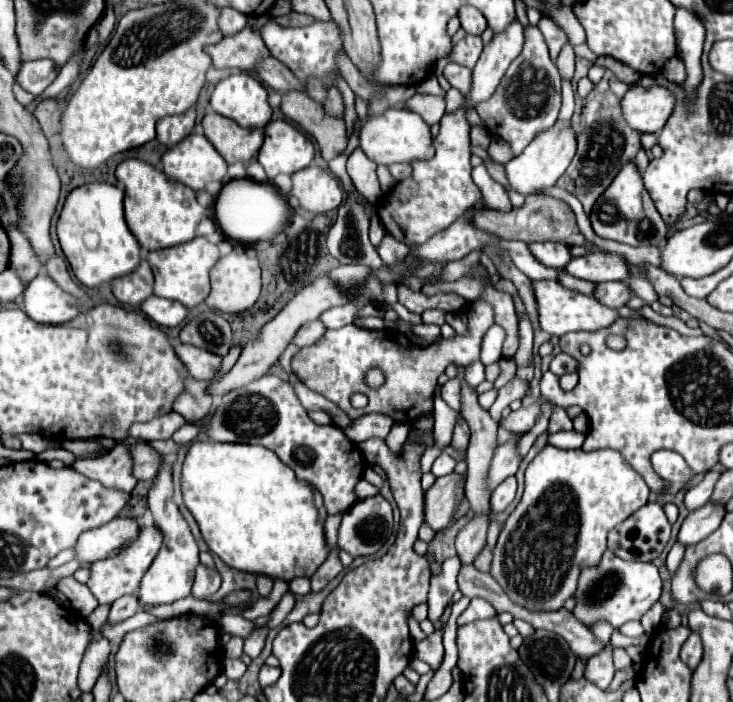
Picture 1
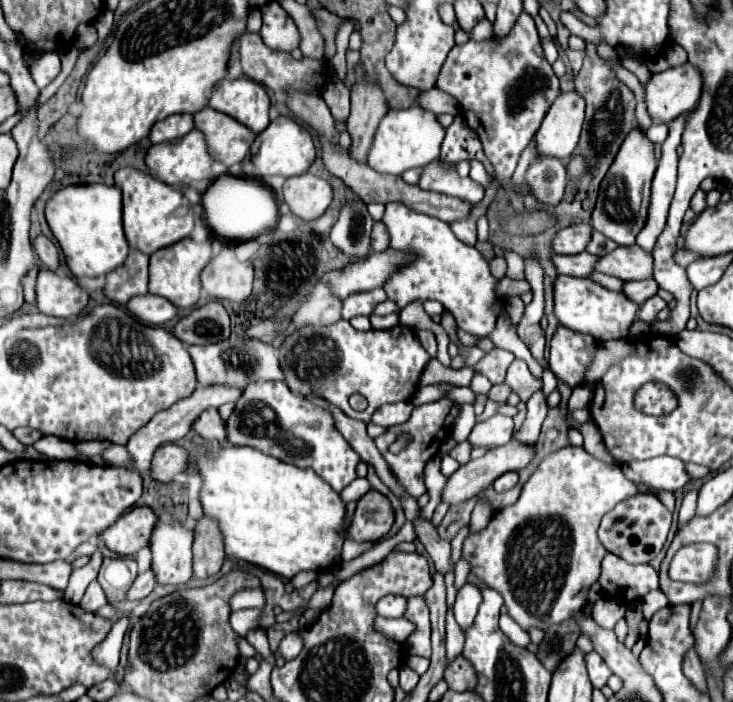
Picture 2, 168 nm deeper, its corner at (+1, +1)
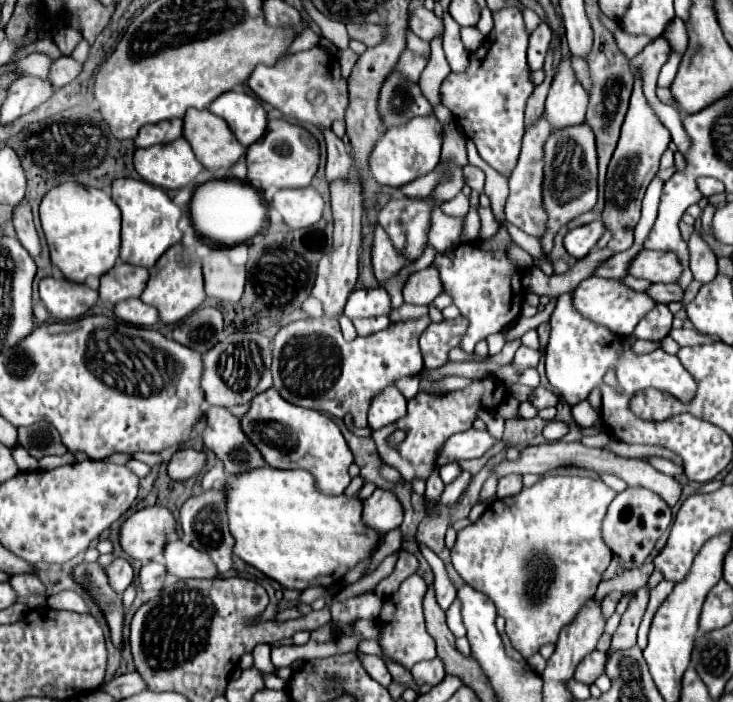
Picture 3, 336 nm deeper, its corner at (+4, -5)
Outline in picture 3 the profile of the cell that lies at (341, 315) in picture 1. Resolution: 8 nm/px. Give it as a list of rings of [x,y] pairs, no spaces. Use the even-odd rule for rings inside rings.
[[[384,287],[376,289],[356,289],[348,297],[348,303],[344,307],[344,315],[354,317],[372,317],[372,315],[390,315],[390,295]]]

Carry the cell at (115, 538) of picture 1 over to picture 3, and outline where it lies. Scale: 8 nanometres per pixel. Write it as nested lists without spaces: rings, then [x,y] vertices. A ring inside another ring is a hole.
[[[146,507],[126,519],[120,529],[120,545],[132,559],[148,563],[162,555],[168,529],[176,529],[172,511],[166,507]]]

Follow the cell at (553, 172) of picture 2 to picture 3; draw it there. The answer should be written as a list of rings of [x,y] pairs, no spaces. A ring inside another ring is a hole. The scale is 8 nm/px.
[[[542,113],[530,127],[526,127],[518,165],[508,179],[510,181],[510,195],[508,195],[506,209],[504,209],[506,221],[520,227],[522,231],[526,231],[532,237],[540,237],[540,233],[544,231],[544,209],[540,209],[540,183],[544,177],[544,163],[540,161],[540,157],[542,157],[544,137],[548,137],[548,133],[550,133],[550,123],[548,123],[546,115]]]

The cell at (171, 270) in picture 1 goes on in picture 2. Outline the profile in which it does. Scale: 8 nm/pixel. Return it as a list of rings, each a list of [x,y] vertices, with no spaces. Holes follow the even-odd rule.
[[[189,237],[173,243],[165,249],[155,251],[151,255],[151,263],[149,263],[149,293],[169,299],[179,309],[193,307],[199,301],[199,295],[201,295],[199,275],[201,275],[205,263],[211,261],[211,257],[213,257],[213,251],[211,251],[209,241],[197,243]]]

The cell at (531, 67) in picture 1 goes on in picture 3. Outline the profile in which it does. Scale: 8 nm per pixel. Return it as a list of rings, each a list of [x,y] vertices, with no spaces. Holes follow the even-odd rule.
[[[504,7],[492,13],[494,27],[474,53],[470,53],[470,67],[464,73],[450,73],[442,87],[442,103],[452,111],[464,135],[474,141],[478,155],[498,173],[510,177],[516,167],[524,131],[524,109],[534,85],[530,83],[530,69],[526,63],[528,35],[518,7]]]

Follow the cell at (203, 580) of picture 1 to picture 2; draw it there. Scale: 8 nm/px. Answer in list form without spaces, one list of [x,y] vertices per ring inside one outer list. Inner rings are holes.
[[[203,517],[195,525],[195,543],[193,543],[193,577],[207,579],[217,575],[225,559],[223,537],[219,535],[217,523]]]

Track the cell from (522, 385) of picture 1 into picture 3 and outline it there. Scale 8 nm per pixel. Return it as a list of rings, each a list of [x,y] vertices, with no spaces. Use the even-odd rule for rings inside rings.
[[[520,345],[520,349],[516,351],[516,357],[514,357],[514,365],[516,365],[518,371],[524,371],[526,367],[536,367],[538,359],[540,359],[540,351],[538,349]]]

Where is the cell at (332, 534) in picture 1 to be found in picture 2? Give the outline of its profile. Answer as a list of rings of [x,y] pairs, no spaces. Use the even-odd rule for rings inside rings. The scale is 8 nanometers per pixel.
[[[355,479],[351,485],[347,485],[341,491],[341,499],[343,503],[349,503],[353,499],[361,499],[361,495],[365,495],[371,489],[371,483],[367,479]]]

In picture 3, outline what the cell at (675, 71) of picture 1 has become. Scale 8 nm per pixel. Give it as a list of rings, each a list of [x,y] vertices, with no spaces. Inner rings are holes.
[[[674,17],[674,21],[670,25],[664,27],[664,33],[662,37],[668,39],[668,43],[678,49],[678,51],[684,51],[686,45],[688,45],[688,33],[686,33],[686,25],[680,17]]]

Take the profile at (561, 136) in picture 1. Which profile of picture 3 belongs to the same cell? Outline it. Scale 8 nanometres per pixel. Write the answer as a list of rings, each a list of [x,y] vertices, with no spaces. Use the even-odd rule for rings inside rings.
[[[562,57],[546,97],[546,115],[550,127],[562,129],[564,125],[582,123],[586,107],[588,107],[588,93],[578,83],[570,57]]]

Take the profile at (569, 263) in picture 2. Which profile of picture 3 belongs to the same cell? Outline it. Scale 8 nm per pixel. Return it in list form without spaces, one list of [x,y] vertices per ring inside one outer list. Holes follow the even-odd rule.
[[[632,245],[628,251],[622,251],[622,253],[616,253],[614,257],[610,257],[604,265],[598,267],[596,275],[598,277],[608,277],[608,279],[622,279],[628,275],[628,267],[630,263],[634,261],[636,253],[640,253],[644,247],[642,245]]]

